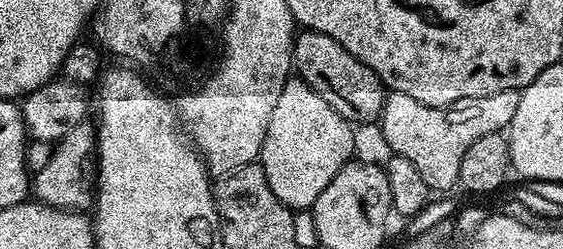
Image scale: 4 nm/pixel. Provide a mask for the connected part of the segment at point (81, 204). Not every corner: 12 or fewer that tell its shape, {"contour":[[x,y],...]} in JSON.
{"contour":[[72,127],[33,174],[53,209],[86,211],[96,192],[96,129]]}

